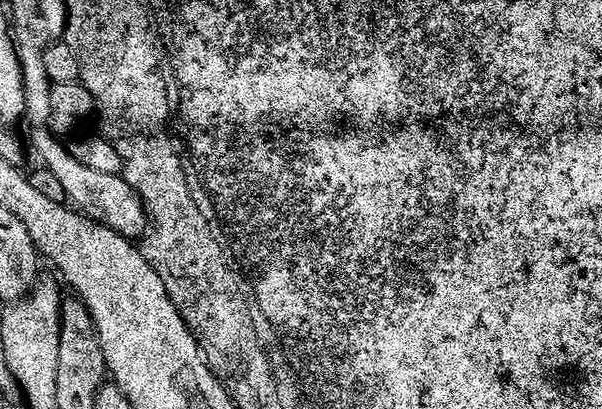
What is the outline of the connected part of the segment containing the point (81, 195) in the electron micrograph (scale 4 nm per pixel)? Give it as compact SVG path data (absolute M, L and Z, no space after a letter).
M43 137L39 141L39 157L42 168L53 171L54 177L65 187L67 201L86 217L92 217L100 225L107 225L122 237L139 239L148 232L149 218L143 206L143 198L131 188L131 184L120 174L105 175L105 171L93 171L85 167L68 151L66 144L55 137Z

